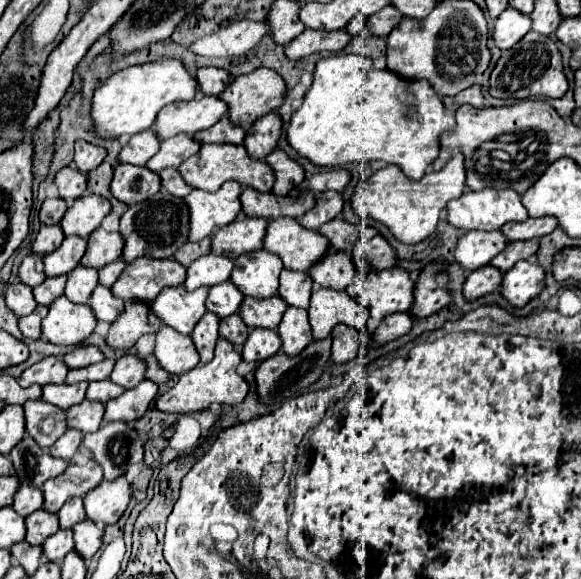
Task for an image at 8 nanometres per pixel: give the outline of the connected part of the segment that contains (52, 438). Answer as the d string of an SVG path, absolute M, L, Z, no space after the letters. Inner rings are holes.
M32 400L32 402L26 402L24 404L24 414L26 414L26 430L28 434L42 446L52 446L64 432L66 432L66 426L64 426L64 414L66 410L56 410L56 406L48 406L48 402L44 400ZM54 414L56 418L56 426L52 428L52 432L44 432L42 430L42 420L46 416Z

